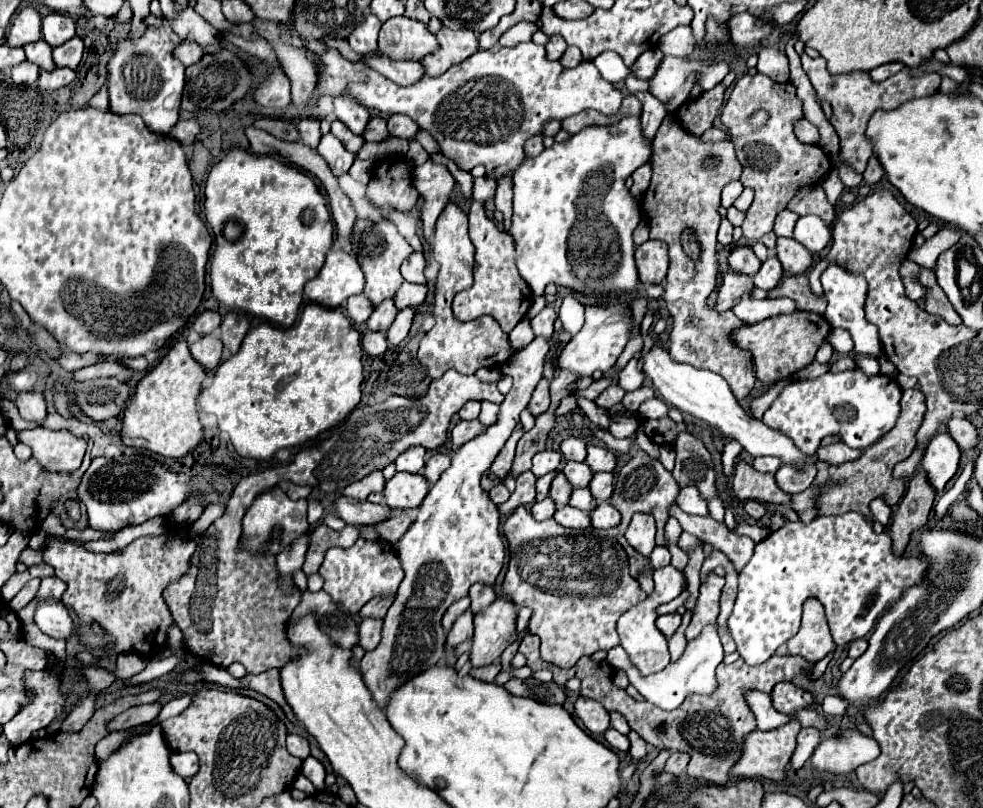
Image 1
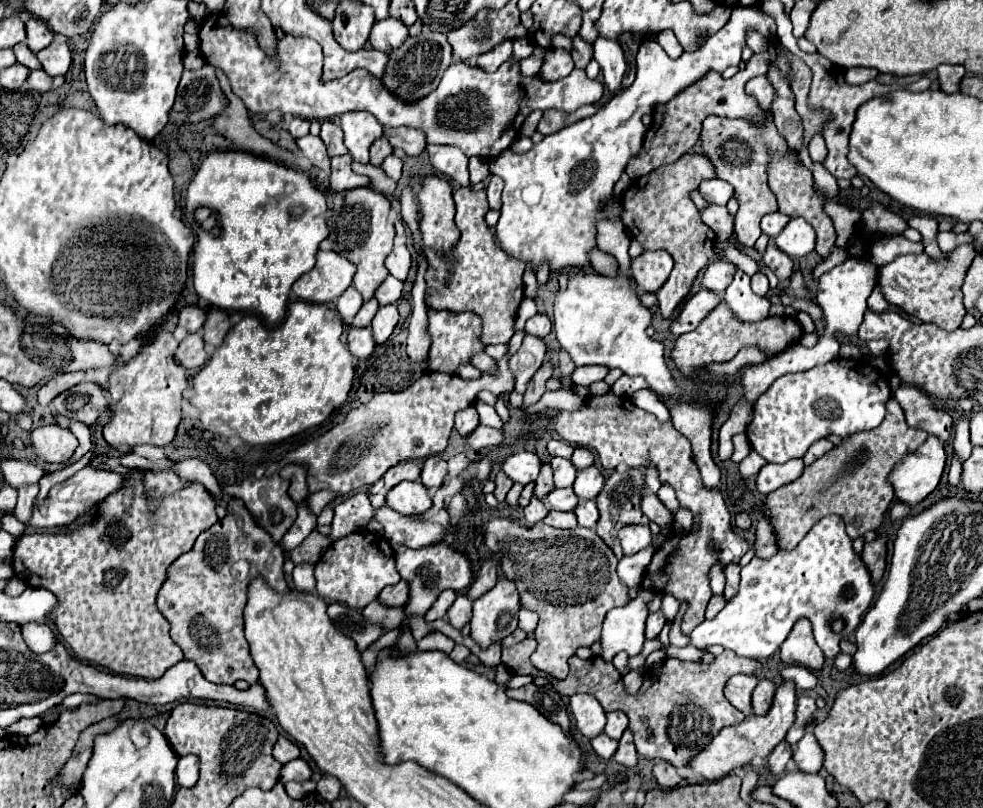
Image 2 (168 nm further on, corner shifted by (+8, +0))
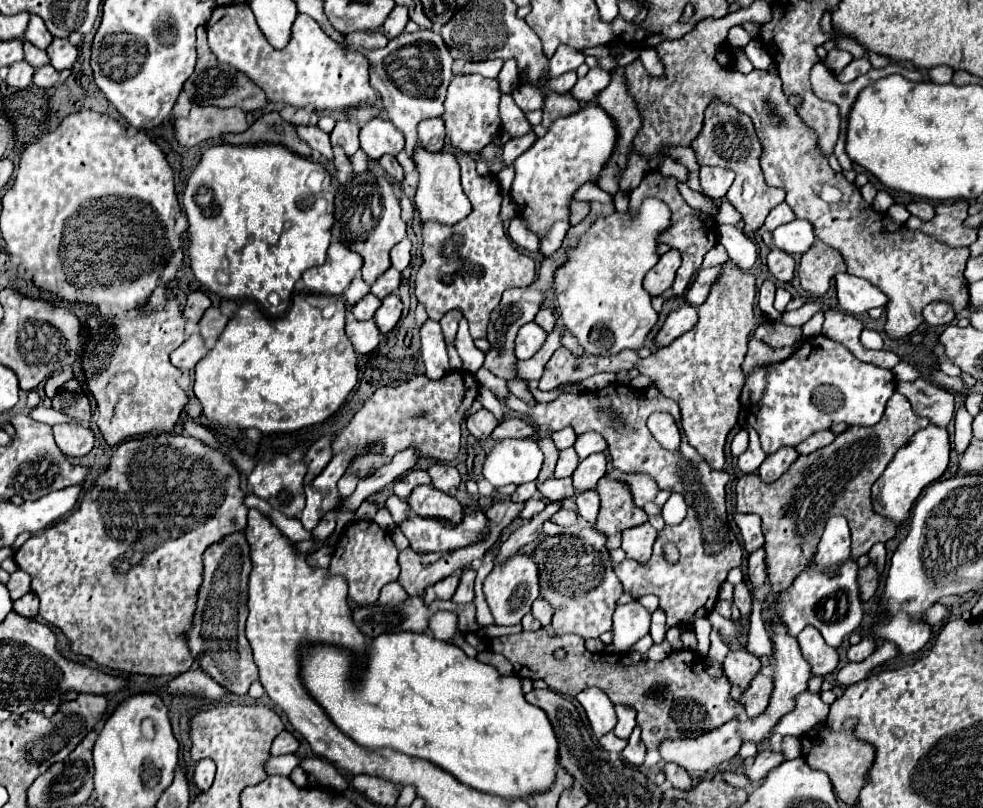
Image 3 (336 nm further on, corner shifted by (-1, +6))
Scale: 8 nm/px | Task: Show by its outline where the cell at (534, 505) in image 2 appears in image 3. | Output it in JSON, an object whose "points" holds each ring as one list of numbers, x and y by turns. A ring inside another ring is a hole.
{"points":[[531,497,531,499,525,501,525,505,523,505,523,509,521,509,521,517,523,517,523,519,531,519,535,513,539,513,539,511,543,511,543,509,545,509,545,503,543,503,541,499]]}

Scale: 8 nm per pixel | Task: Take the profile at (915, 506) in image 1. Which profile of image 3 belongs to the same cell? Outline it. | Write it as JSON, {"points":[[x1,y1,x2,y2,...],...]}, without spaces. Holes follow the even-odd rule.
{"points":[[867,565,865,569,859,571,859,595,861,595,861,601,869,601,875,591,877,591,877,571,873,565]]}

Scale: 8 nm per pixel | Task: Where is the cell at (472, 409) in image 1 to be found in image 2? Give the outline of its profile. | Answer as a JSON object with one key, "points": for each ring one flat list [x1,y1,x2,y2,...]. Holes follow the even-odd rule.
{"points":[[466,407,466,409,462,409,462,411,458,411,458,415,456,415,456,425,454,425,456,429,458,429,458,433,464,437,464,435,468,435,470,431,474,431,474,427,478,427,478,413,476,413,476,409,474,407]]}

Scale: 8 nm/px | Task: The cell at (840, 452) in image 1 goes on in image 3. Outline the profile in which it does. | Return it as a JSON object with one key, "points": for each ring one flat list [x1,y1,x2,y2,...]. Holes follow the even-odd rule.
{"points":[[819,431,819,433,809,435,805,441,801,441,801,443,795,447,795,451,797,451,799,455,807,455,807,453,813,453,813,451,817,451,817,449,821,449,821,447,827,447,833,439,835,439,835,435,833,435,831,431]]}

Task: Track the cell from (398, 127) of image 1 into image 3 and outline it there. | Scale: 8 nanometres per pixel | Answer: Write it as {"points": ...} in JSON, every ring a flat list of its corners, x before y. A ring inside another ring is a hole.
{"points":[[441,117,425,119,419,123,419,145,427,151,441,151,445,145,445,125]]}

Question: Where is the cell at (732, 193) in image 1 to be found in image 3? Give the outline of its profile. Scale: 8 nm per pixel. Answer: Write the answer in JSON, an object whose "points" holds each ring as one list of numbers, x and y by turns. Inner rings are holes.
{"points":[[701,167,701,187,703,193,709,197,725,197,727,189,731,187,735,173,731,169,723,169,723,167]]}

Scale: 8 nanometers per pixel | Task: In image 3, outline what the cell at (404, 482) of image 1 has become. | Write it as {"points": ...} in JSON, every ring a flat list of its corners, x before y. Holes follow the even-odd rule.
{"points":[[421,485,409,497,409,507,415,515,459,525,463,521,463,507,451,495,439,493,433,485]]}

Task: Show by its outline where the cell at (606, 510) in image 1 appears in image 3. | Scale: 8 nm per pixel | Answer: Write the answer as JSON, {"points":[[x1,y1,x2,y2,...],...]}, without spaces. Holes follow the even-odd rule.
{"points":[[581,491,575,497,575,503,577,503,579,515,583,519,587,519,589,523,595,523,595,517,597,517,597,511,599,511,599,495,595,491]]}

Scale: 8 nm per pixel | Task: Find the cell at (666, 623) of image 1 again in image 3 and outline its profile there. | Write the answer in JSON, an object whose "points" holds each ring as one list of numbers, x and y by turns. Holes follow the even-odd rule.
{"points":[[657,609,653,615,651,615,651,631,649,631,653,643,661,643,665,639,665,617,663,617,663,611]]}

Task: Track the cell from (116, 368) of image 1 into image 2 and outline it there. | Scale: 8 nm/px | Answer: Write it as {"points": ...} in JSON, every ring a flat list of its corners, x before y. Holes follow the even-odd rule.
{"points":[[84,371,59,373,46,382,37,392,38,402,46,406,60,393,76,386,84,380]]}

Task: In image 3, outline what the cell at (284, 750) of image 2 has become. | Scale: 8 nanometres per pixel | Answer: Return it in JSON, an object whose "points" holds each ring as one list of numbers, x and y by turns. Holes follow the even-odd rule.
{"points":[[281,731,273,745,271,745,271,755,287,755,287,753,295,753,299,747,299,741,289,733,289,731]]}

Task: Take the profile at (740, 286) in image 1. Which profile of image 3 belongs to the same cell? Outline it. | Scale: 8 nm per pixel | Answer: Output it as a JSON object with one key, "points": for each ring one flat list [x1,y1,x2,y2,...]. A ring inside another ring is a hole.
{"points":[[683,305,675,311,669,313,669,317,665,319,663,327,659,329,659,333,655,335,653,343,655,347,667,347,671,341,675,341,679,335,683,335,685,331,689,331,693,325,697,323,697,307,689,307]]}

